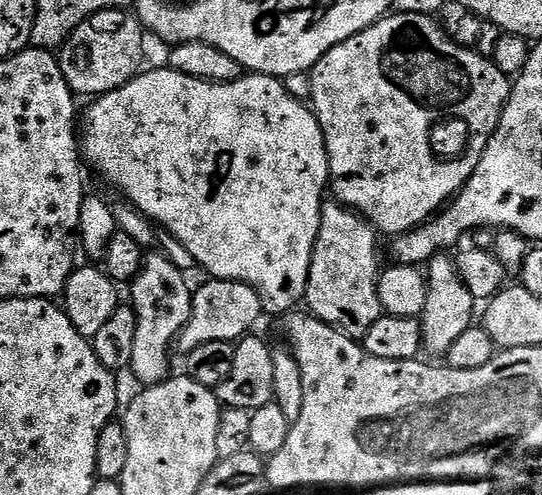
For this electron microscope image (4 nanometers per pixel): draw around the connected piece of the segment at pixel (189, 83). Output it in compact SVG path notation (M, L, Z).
M163 67L147 68L118 90L99 96L93 104L95 105L86 113L86 125L84 121L84 157L89 168L91 165L96 172L102 173L103 179L111 181L126 196L125 200L129 204L150 218L154 225L179 240L195 257L199 270L207 269L211 278L220 281L239 281L252 286L267 306L274 305L277 301L292 301L296 296L298 299L305 298L312 251L316 247L322 206L330 183L330 164L324 135L318 116L307 102L295 99L279 78L266 77L263 73L250 73L237 77L235 81L205 81Z

